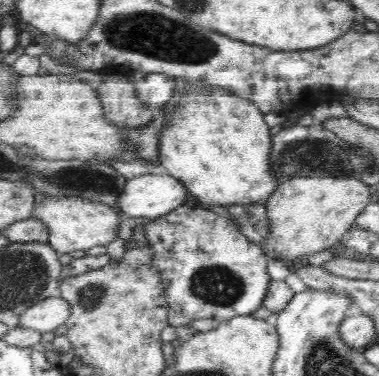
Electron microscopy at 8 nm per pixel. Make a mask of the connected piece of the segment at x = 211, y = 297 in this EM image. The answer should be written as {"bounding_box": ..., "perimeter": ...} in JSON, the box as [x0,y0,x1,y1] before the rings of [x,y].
{"bounding_box":[138,204,273,327],"perimeter":[[[184,204],[164,217],[146,220],[138,229],[157,252],[157,269],[161,269],[168,285],[166,296],[171,303],[169,323],[172,326],[186,327],[188,321],[200,318],[213,318],[224,322],[236,315],[252,314],[263,307],[273,281],[267,267],[270,256],[263,245],[250,241],[247,235],[228,219],[218,216],[207,207],[187,207]]]}

